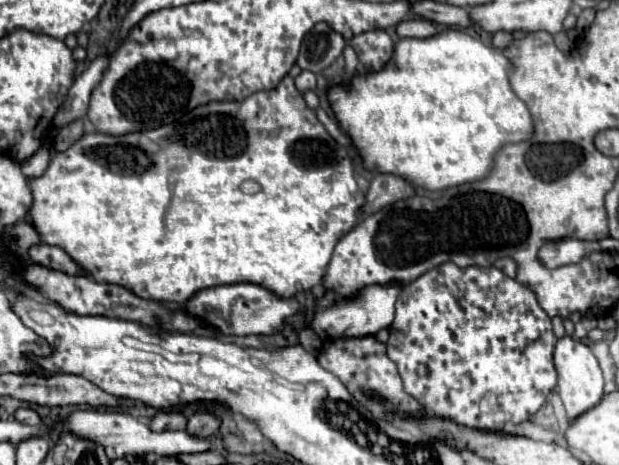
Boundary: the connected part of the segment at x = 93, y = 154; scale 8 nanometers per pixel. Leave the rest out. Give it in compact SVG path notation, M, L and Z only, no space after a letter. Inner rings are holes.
M286 75L272 91L258 91L244 101L212 101L196 107L180 121L160 125L156 129L134 131L118 137L104 133L86 133L64 153L56 153L46 171L40 177L28 179L28 183L34 195L32 207L28 209L28 219L38 231L42 243L62 247L82 267L82 271L88 277L94 277L98 283L120 283L122 287L132 287L132 291L136 291L136 295L144 295L144 299L160 299L178 305L186 303L190 297L194 297L194 293L202 289L230 283L260 283L262 287L276 291L276 295L280 297L298 295L320 285L334 245L356 225L358 211L364 205L364 193L354 179L352 161L346 149L330 137L330 133L318 121L316 113L302 99L302 93L296 89L290 75ZM244 181L256 181L262 189L254 195L246 195L240 191L240 185Z

